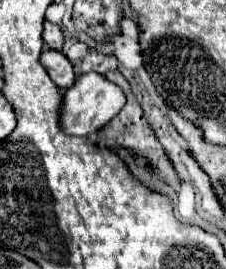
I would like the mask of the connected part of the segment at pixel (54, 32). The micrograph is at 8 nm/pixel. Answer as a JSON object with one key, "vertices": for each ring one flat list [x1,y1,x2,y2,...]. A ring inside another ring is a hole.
{"vertices":[[45,20,45,30,43,30,43,40,51,50,61,50,63,48,63,30,61,26]]}

